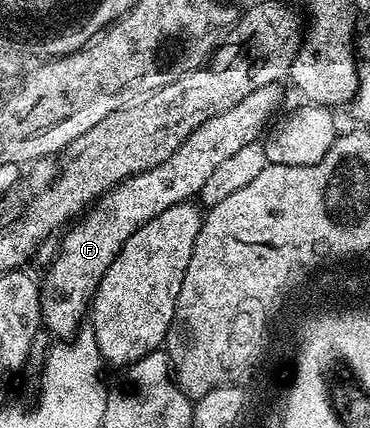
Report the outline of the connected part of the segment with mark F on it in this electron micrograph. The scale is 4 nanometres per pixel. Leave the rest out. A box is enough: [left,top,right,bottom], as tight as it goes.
[40,84,282,342]

